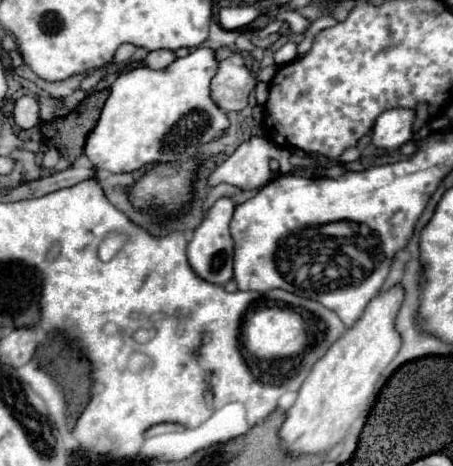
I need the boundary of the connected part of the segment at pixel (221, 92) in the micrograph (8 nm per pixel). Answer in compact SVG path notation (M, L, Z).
M237 53L219 63L219 71L211 81L211 97L225 111L243 111L257 81L269 83L275 71L277 67L263 67L253 73L245 67L243 57Z

